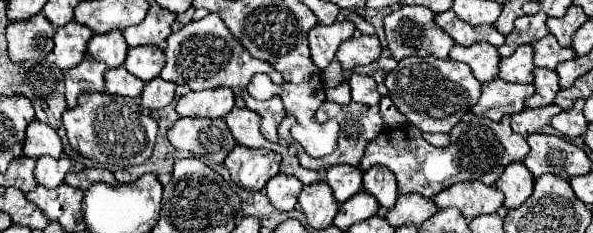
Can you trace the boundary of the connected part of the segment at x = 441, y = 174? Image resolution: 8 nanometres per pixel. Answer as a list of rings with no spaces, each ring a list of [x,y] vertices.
[[[469,113],[469,123],[457,123],[451,129],[451,143],[447,149],[437,149],[429,145],[419,129],[405,125],[401,129],[387,129],[375,141],[367,145],[361,171],[367,171],[371,165],[383,165],[395,173],[399,193],[421,193],[423,197],[435,197],[439,191],[459,183],[459,181],[483,181],[495,185],[505,167],[513,161],[523,161],[529,153],[529,143],[525,137],[519,137],[511,131],[511,115],[505,115],[501,121],[491,121]]]

